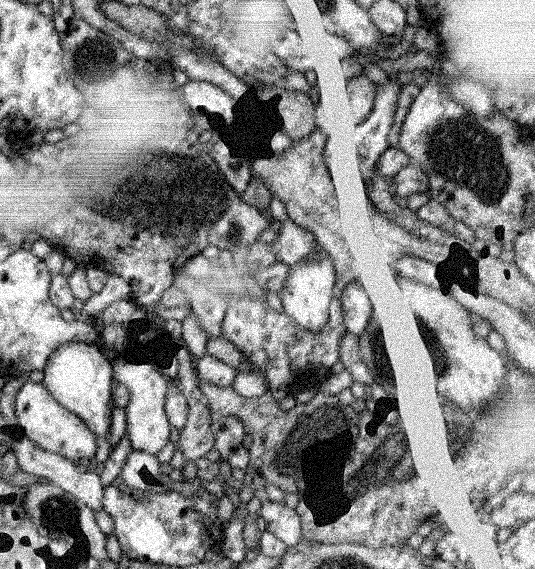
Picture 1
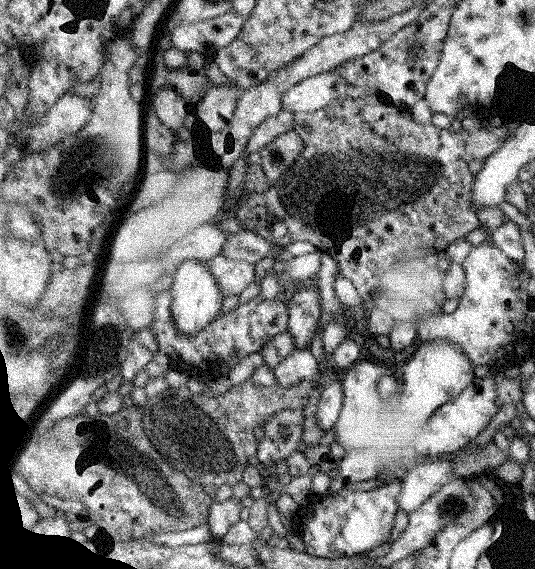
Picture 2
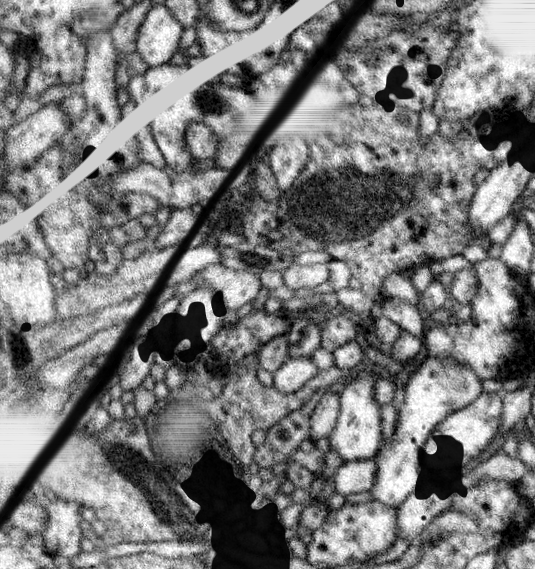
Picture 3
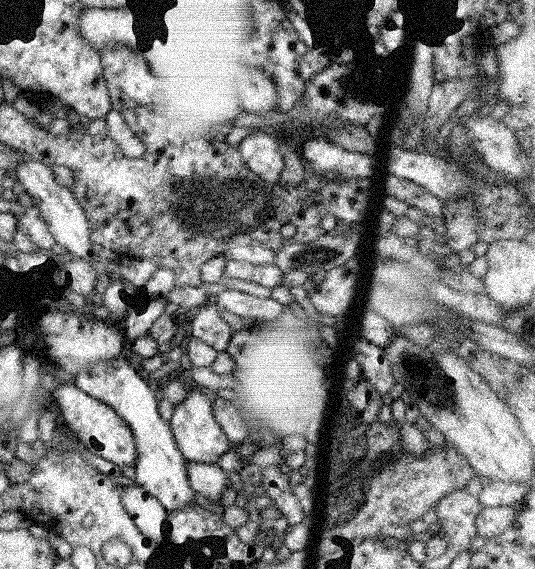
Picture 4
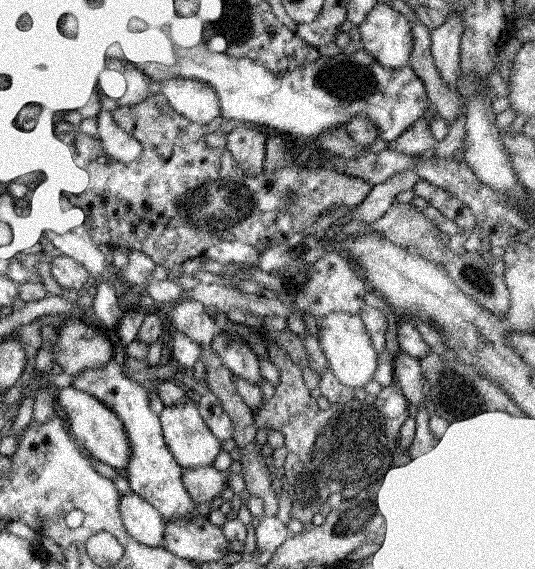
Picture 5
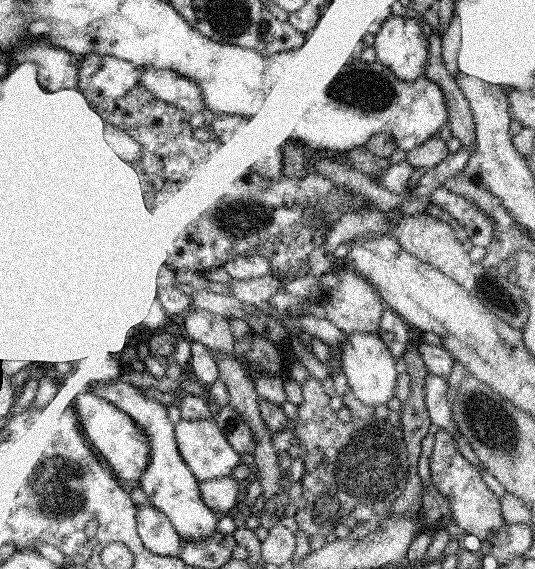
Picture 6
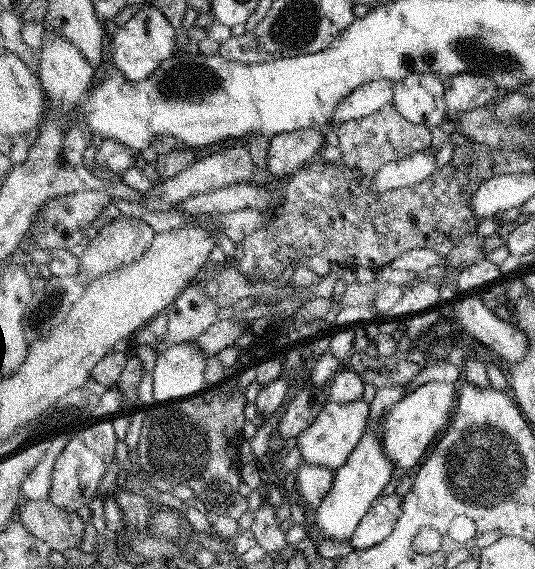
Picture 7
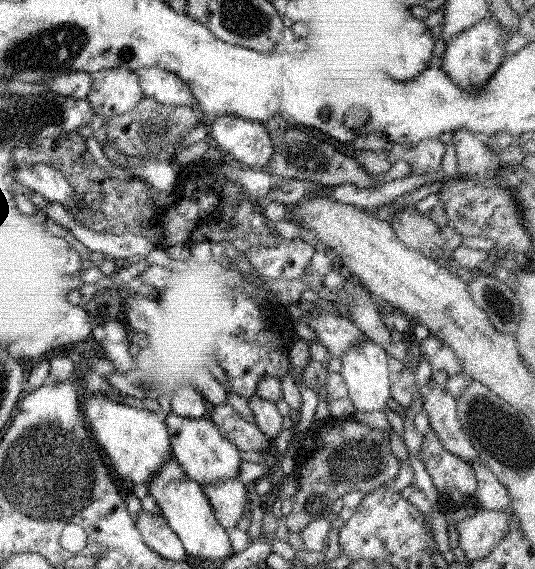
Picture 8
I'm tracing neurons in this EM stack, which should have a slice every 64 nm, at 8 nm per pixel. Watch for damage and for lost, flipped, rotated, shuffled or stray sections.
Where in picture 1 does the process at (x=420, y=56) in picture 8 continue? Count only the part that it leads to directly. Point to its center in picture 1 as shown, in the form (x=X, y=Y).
(x=388, y=16)

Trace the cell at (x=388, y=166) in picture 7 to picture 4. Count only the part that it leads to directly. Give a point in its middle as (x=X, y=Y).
(x=118, y=130)

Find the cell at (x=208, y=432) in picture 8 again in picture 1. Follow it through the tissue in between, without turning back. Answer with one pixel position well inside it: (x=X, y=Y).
(x=148, y=429)

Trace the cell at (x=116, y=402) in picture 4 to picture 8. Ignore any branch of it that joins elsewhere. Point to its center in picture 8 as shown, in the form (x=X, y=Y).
(x=181, y=501)

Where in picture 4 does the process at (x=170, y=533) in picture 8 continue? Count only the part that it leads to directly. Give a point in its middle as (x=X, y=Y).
(x=149, y=516)

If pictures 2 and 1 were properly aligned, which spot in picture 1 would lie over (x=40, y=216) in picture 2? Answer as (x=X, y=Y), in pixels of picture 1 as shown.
(x=517, y=208)

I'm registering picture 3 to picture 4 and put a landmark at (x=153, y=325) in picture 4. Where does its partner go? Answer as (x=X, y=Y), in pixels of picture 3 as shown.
(x=394, y=328)

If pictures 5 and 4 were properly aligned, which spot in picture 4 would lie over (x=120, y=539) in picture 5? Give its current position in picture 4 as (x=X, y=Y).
(x=135, y=541)

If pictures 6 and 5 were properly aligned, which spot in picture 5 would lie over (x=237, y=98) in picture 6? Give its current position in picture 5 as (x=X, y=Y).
(x=247, y=106)

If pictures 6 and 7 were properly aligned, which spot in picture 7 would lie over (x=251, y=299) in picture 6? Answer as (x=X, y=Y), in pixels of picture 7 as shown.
(x=306, y=298)

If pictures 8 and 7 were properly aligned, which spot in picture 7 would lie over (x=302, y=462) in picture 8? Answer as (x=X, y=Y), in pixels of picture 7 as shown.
(x=229, y=453)

